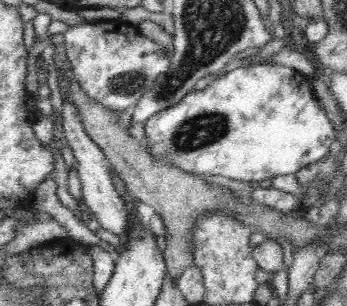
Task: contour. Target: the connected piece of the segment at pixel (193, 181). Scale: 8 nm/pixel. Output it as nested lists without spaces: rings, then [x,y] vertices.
[[[55,34],[54,44],[56,44],[57,52],[54,57],[55,65],[67,66],[70,68],[69,76],[69,99],[80,109],[80,117],[82,117],[83,125],[90,135],[90,138],[102,149],[107,158],[108,165],[112,168],[112,172],[119,176],[124,182],[124,186],[128,193],[139,202],[144,202],[155,209],[164,220],[164,224],[168,229],[166,236],[166,249],[163,256],[167,265],[166,279],[170,279],[172,283],[179,279],[185,268],[193,265],[194,247],[188,238],[192,236],[192,228],[196,222],[196,216],[200,216],[202,212],[210,212],[210,210],[218,210],[223,208],[231,214],[239,214],[241,220],[249,224],[254,231],[260,230],[267,234],[269,239],[275,240],[280,236],[288,236],[294,240],[295,245],[306,244],[316,240],[322,234],[322,225],[312,225],[308,221],[305,214],[302,217],[293,218],[286,216],[286,213],[272,211],[272,209],[262,209],[258,203],[246,198],[234,197],[228,193],[228,189],[219,185],[206,183],[202,176],[187,173],[178,167],[170,167],[154,157],[144,145],[136,141],[130,136],[128,129],[133,126],[132,112],[133,108],[128,108],[126,112],[109,112],[106,108],[102,108],[94,100],[90,100],[88,95],[84,95],[84,91],[80,90],[80,85],[76,82],[70,61],[65,50],[65,37],[63,34]]]

